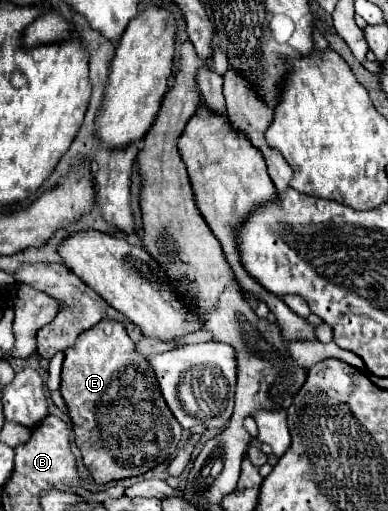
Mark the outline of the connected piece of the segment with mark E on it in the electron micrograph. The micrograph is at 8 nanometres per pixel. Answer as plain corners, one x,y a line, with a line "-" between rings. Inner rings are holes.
99,321
65,349
61,395
69,409
75,445
95,483
143,475
177,451
183,429
167,409
149,361
137,353
117,321

